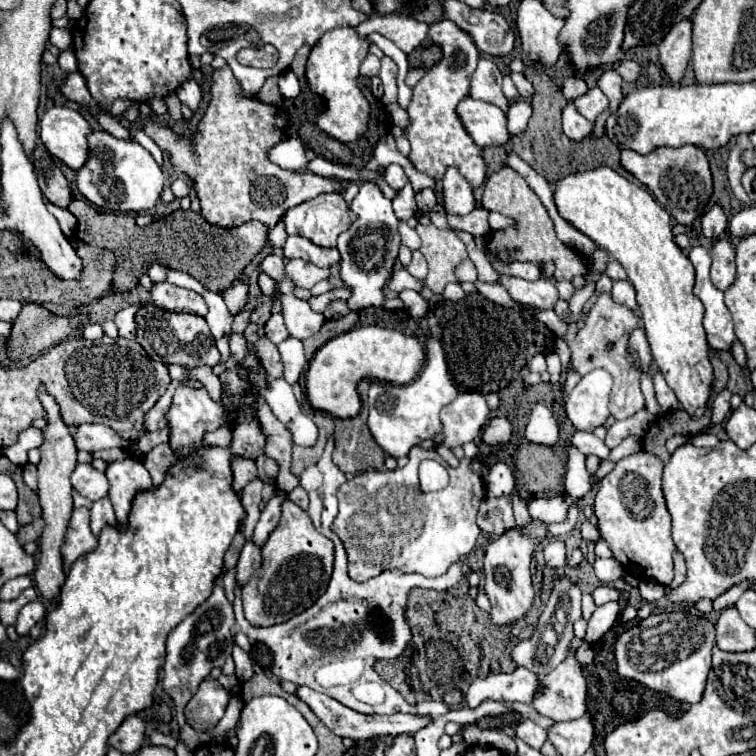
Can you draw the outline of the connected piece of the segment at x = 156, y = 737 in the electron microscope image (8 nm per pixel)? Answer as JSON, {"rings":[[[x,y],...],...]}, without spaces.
{"rings":[[[152,731],[152,733],[150,733],[150,743],[152,743],[152,745],[166,745],[166,747],[174,749],[176,739],[172,739],[172,737],[168,737],[168,735],[160,733],[160,731]]]}

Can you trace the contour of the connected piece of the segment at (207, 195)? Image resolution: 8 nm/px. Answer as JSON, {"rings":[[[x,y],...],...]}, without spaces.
{"rings":[[[224,67],[214,71],[212,101],[198,123],[198,133],[194,139],[188,141],[174,135],[158,121],[146,121],[142,127],[144,133],[170,155],[172,165],[194,181],[202,203],[202,215],[208,223],[236,227],[256,219],[272,229],[290,207],[300,205],[320,193],[340,193],[344,189],[342,181],[338,179],[320,177],[306,171],[286,171],[278,165],[272,165],[268,161],[268,151],[284,137],[286,117],[272,105],[238,95],[238,81],[234,79],[230,67]]]}

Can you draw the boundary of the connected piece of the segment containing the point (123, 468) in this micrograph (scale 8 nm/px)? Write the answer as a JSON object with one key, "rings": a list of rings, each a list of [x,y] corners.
{"rings":[[[126,457],[122,461],[110,461],[106,467],[106,477],[110,481],[108,497],[114,505],[118,523],[122,527],[126,523],[134,495],[138,491],[150,489],[152,479],[150,479],[150,473],[144,469],[142,461],[134,457]]]}

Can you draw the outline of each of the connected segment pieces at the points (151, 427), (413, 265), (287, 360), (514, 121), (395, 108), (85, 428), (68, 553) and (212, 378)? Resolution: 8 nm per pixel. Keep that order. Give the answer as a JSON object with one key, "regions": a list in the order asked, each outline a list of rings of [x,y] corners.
{"regions":[[[[172,381],[168,391],[156,401],[156,405],[144,415],[144,431],[158,431],[158,429],[164,429],[166,425],[166,419],[164,419],[164,413],[168,411],[170,403],[172,403],[172,395],[176,391],[176,387],[182,385],[180,381]]],[[[419,250],[412,252],[410,265],[406,269],[410,271],[412,277],[416,277],[416,279],[420,279],[424,283],[424,279],[426,279],[428,273],[428,267],[424,256]]],[[[288,337],[278,345],[278,351],[282,355],[284,363],[284,379],[294,385],[298,383],[304,367],[306,367],[306,357],[304,357],[304,345],[296,337]]],[[[516,101],[510,105],[508,109],[508,131],[510,135],[516,135],[516,133],[524,133],[530,117],[532,117],[532,107],[526,103],[526,101]]],[[[390,103],[388,111],[390,111],[390,115],[392,115],[392,119],[394,119],[396,125],[400,125],[400,127],[408,125],[408,115],[406,115],[406,111],[398,103]]],[[[92,423],[92,425],[80,425],[78,433],[74,435],[74,441],[76,441],[76,449],[84,449],[88,453],[100,451],[100,449],[110,449],[110,447],[122,447],[122,449],[128,449],[134,457],[142,459],[142,453],[138,451],[136,441],[132,443],[128,439],[118,437],[106,425],[96,425],[96,423]]],[[[86,507],[74,509],[74,513],[70,517],[66,539],[62,545],[62,559],[64,559],[64,571],[66,573],[78,557],[86,555],[88,551],[92,551],[98,545],[96,535],[88,527],[88,519],[90,519],[90,511]]],[[[210,365],[188,367],[188,379],[202,383],[202,385],[208,389],[210,397],[216,399],[216,401],[220,401],[220,379],[218,379],[218,375],[214,373],[214,367],[210,367]]]]}

